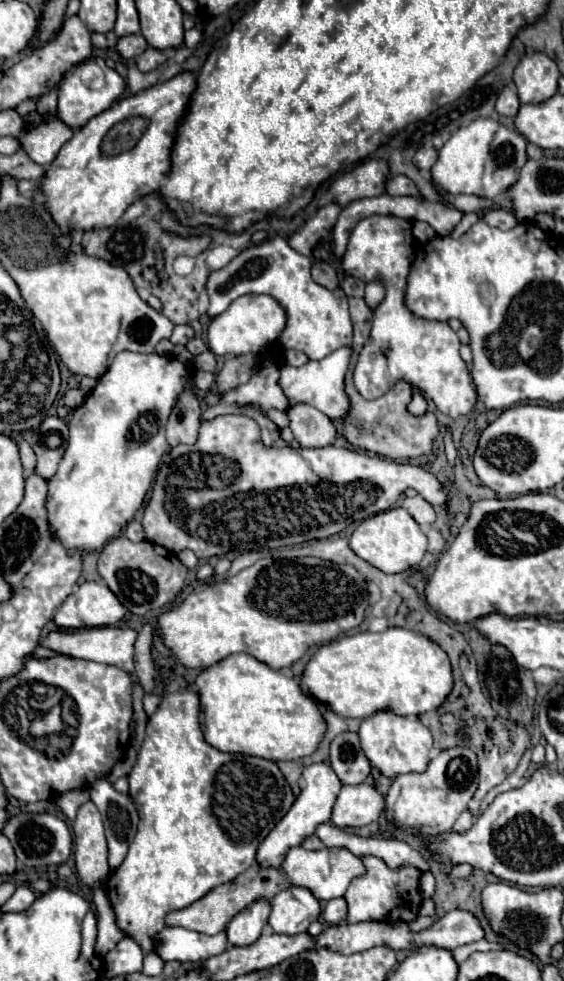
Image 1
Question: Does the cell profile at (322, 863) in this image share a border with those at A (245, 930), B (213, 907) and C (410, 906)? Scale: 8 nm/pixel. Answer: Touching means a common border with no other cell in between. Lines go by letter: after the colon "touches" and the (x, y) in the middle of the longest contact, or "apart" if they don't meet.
A: apart
B: touches (286, 876)
C: touches (357, 877)

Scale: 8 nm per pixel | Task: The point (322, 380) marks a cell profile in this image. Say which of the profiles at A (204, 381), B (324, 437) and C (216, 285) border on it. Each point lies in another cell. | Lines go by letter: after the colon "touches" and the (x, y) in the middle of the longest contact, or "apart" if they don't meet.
A: apart
B: touches (314, 407)
C: touches (330, 353)

